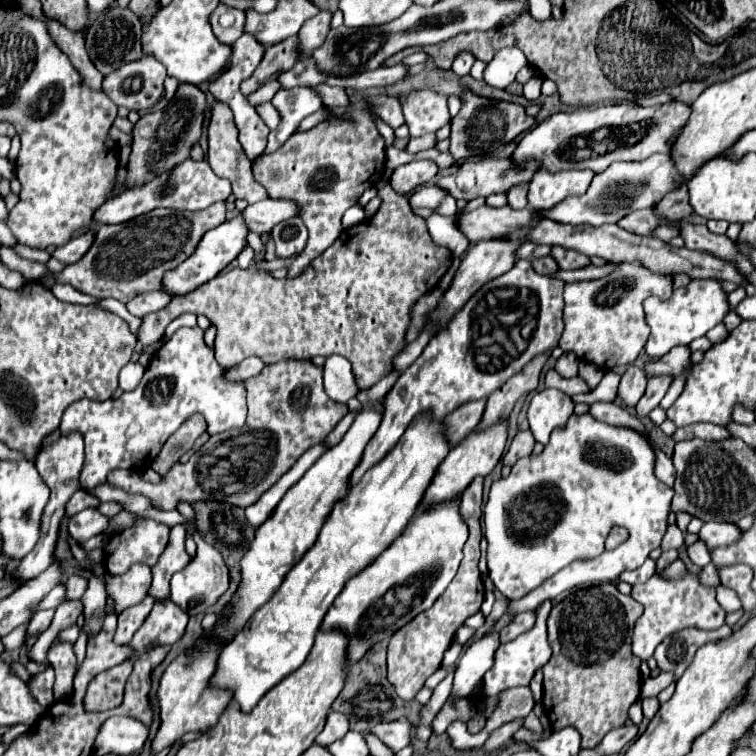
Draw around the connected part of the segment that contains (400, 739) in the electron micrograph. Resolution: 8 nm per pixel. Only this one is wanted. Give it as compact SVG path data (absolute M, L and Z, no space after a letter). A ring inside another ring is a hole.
M399 719L393 723L377 721L369 727L369 733L379 737L393 753L397 753L399 749L407 747L411 741L411 723L407 719Z

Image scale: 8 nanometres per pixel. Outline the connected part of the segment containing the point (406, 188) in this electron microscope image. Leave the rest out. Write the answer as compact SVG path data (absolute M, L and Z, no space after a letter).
M411 161L407 165L401 165L393 171L391 175L391 187L399 193L399 195L409 195L411 191L415 191L417 187L429 183L435 175L437 175L439 167L429 161Z

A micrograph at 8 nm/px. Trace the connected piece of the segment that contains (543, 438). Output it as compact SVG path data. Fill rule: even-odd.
M543 389L539 391L527 409L529 429L537 443L547 445L551 433L563 425L567 425L573 415L573 401L559 389Z

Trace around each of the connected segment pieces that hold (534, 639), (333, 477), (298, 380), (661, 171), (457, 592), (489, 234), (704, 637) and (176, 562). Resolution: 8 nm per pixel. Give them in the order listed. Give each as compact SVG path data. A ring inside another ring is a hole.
M545 601L541 607L535 609L535 613L537 613L537 623L535 623L535 627L533 627L531 631L519 635L515 641L503 643L503 645L497 649L497 653L495 653L495 665L493 665L491 671L485 673L485 677L483 677L483 687L481 687L481 691L473 697L475 703L481 703L481 701L485 701L485 699L489 699L489 697L495 697L495 695L499 695L501 691L505 691L505 689L509 689L509 687L517 687L519 683L529 683L529 681L533 679L535 671L549 661L549 657L551 657L551 647L549 647L549 643L547 643L547 625L545 625L545 623L547 623L547 617L549 617L549 611L551 611L551 603Z
M361 409L355 415L355 421L349 427L349 431L345 433L345 437L315 461L315 465L303 475L303 479L299 479L299 483L285 493L285 497L281 499L281 503L277 505L273 515L257 529L255 541L251 543L245 557L241 559L241 585L239 585L237 593L233 595L231 603L225 605L227 611L229 611L229 607L235 607L235 611L231 611L231 619L229 619L229 623L233 627L237 627L237 629L243 627L249 621L249 617L263 603L267 603L267 599L277 591L277 587L285 579L287 571L315 543L315 539L325 523L325 517L333 511L333 505L347 495L349 477L351 477L353 469L359 465L365 445L371 441L371 437L379 429L381 419L383 417L379 411Z
M279 361L275 365L265 365L259 375L245 381L245 389L249 405L247 423L233 433L229 431L227 439L225 433L211 435L185 465L175 463L155 485L123 469L109 473L107 481L127 493L145 495L151 505L161 511L175 509L179 501L195 503L207 499L247 509L259 501L311 445L319 445L347 415L347 405L327 397L323 391L323 369L315 367L311 361ZM231 437L237 443L231 441Z
M653 155L639 163L613 163L603 173L595 175L591 181L591 187L581 197L567 197L553 209L549 209L547 217L551 221L559 221L563 225L605 225L605 223L617 223L627 213L633 213L635 209L647 209L657 205L663 195L667 195L671 189L677 189L681 183L685 183L685 177L677 173L673 167L671 155Z
M475 477L471 485L461 495L461 515L465 523L469 525L469 539L465 543L465 557L459 565L459 571L451 585L445 589L445 593L435 601L435 605L423 613L419 613L413 621L403 625L403 629L397 629L387 647L387 669L389 669L389 683L395 687L395 693L403 701L413 701L417 691L423 687L427 677L431 677L443 661L443 653L453 641L455 631L465 623L467 617L479 611L483 603L483 583L481 573L477 569L479 561L479 541L481 541L481 491L483 491L483 477Z
M479 207L475 211L467 211L467 213L457 213L457 227L459 231L471 241L485 241L485 239L497 239L503 237L523 225L527 225L529 221L533 223L533 209L525 207L521 211L507 207L501 209L493 209L493 207Z
M723 625L713 631L699 631L699 629L681 629L679 633L673 633L671 637L665 637L657 649L655 649L655 661L661 671L673 671L679 679L687 665L693 661L695 651L709 643L719 641L731 635L731 627Z
M183 525L173 527L167 549L159 557L157 565L151 569L153 571L153 583L151 583L149 595L153 595L159 601L169 597L169 581L171 581L173 573L181 571L191 561L191 557L185 551L185 535L187 535L187 531L183 529Z

